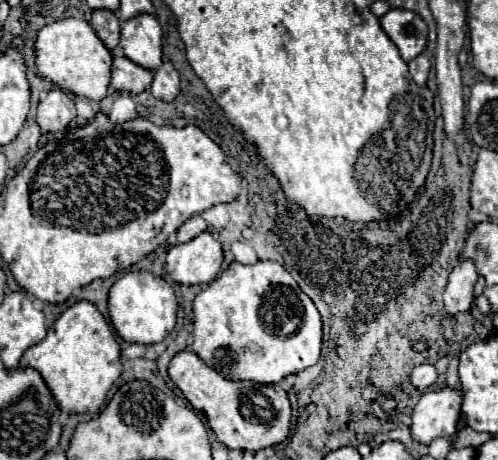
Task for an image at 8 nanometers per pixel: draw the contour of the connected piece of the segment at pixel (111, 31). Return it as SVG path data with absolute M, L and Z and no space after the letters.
M94 10L90 24L94 32L98 34L98 38L104 42L104 46L110 52L114 52L118 46L118 38L120 38L120 22L116 14L110 10Z

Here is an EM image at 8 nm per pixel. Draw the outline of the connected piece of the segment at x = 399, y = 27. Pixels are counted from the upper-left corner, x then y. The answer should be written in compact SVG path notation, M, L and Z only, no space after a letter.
M402 8L388 10L384 16L380 16L380 26L388 34L388 38L396 44L396 48L402 52L402 58L410 62L426 48L428 38L428 26L424 20Z

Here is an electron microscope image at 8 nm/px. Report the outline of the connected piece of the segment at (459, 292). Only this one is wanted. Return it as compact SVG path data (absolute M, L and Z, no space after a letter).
M460 260L450 274L450 282L444 292L444 310L448 316L468 312L474 300L474 284L478 280L472 260Z

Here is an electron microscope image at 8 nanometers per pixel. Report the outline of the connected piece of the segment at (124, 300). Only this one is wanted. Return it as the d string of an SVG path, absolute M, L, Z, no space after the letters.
M128 272L120 280L116 280L108 292L110 322L124 342L144 346L162 342L176 326L176 310L178 302L172 286L152 272Z

